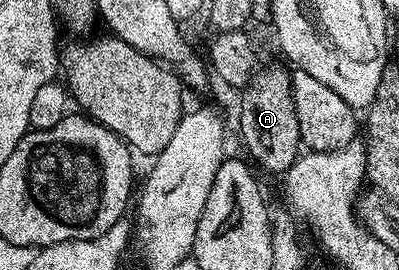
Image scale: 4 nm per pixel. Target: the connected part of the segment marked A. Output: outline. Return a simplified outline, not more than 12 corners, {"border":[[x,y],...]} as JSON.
{"border":[[258,69],[240,91],[248,157],[277,176],[303,146],[293,76]]}

